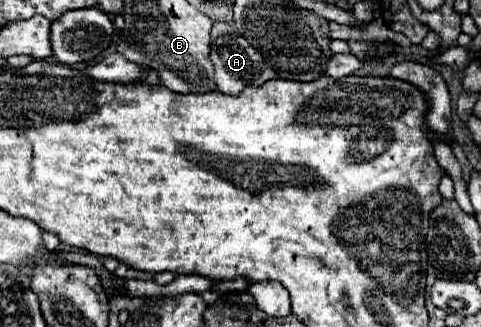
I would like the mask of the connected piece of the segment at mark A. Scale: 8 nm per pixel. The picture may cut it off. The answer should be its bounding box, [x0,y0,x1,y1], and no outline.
[210,22,276,94]

